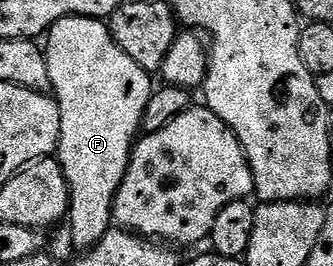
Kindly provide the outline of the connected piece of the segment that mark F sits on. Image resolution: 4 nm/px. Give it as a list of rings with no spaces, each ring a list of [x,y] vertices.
[[[67,16],[62,18],[57,24],[53,24],[46,33],[46,41],[43,45],[44,57],[46,58],[46,66],[50,70],[50,89],[51,95],[54,97],[56,105],[60,108],[60,147],[58,149],[58,159],[65,178],[68,179],[68,215],[66,217],[66,225],[68,224],[68,232],[72,235],[72,240],[77,244],[77,249],[87,250],[93,248],[95,244],[108,233],[109,228],[113,227],[112,203],[118,194],[118,186],[122,186],[122,178],[128,169],[128,163],[132,157],[132,149],[142,132],[144,123],[144,115],[146,114],[146,102],[150,102],[154,91],[153,77],[142,66],[138,66],[138,62],[134,62],[134,58],[130,58],[130,54],[126,54],[126,50],[122,50],[122,46],[118,46],[118,42],[114,42],[112,32],[108,29],[107,23],[103,19],[95,16]]]

